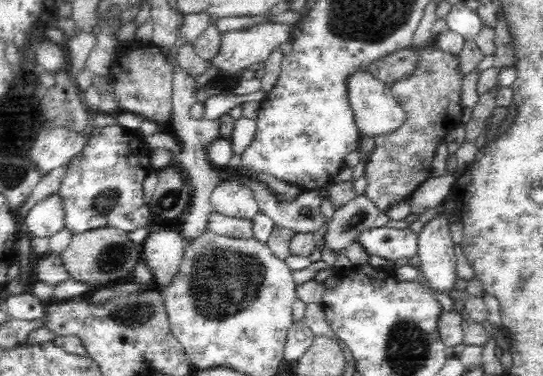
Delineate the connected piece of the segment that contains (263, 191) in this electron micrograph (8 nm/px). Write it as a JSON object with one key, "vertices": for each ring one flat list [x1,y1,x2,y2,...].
{"vertices":[[229,168,218,170,219,179,217,179,217,186,224,185,226,182,237,182,237,184,247,188,247,190,251,192,253,200,257,203,259,212,265,213,265,215,274,222,274,226,283,229,291,229,292,231,297,231,298,233,314,233,326,223,320,209,321,200,319,200,319,189,304,192,293,202,279,202,276,200,275,193,267,186,267,183,263,183,263,181,250,177,248,174,246,175,241,171]]}

